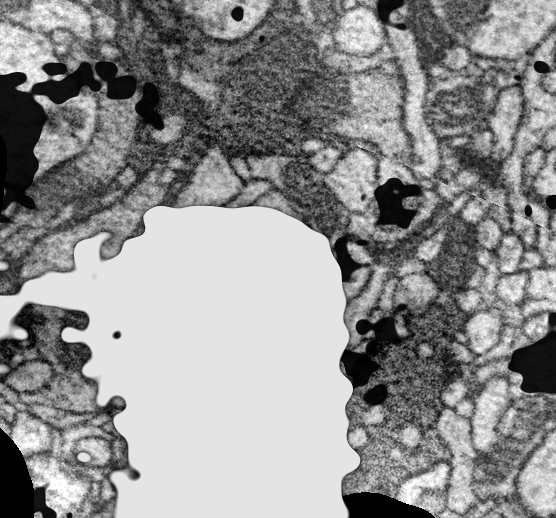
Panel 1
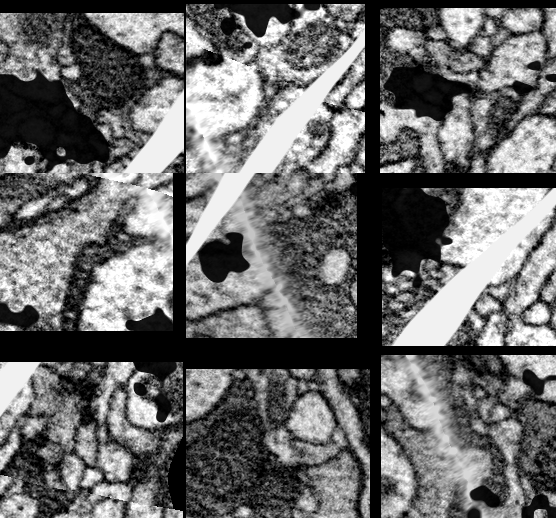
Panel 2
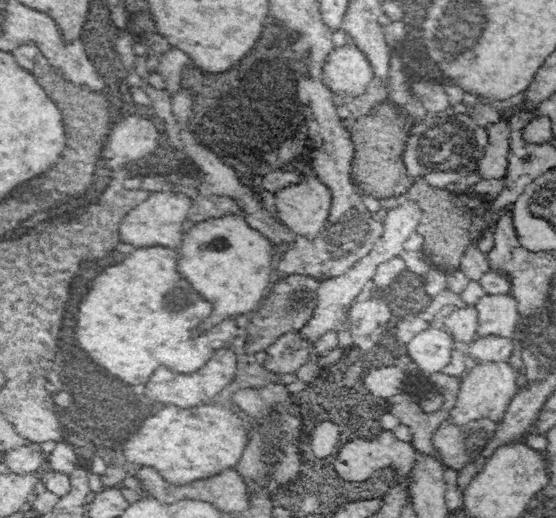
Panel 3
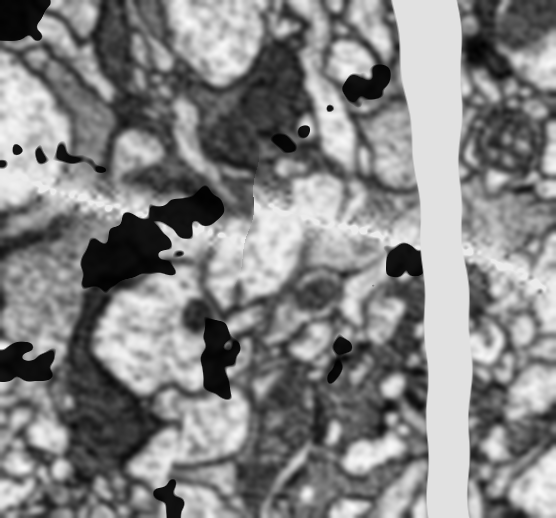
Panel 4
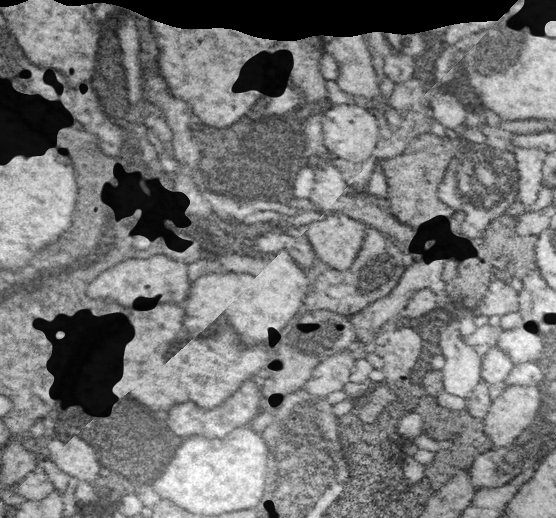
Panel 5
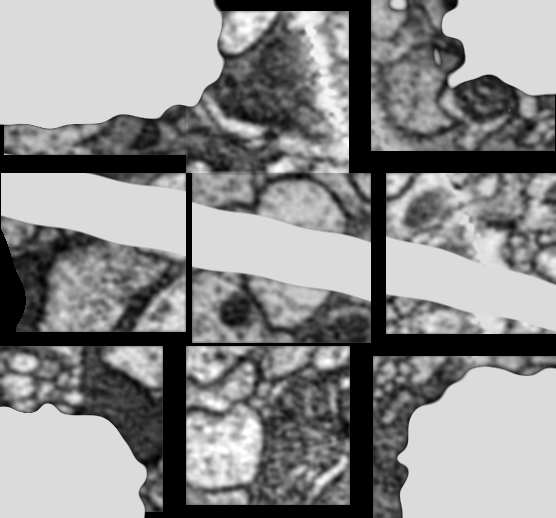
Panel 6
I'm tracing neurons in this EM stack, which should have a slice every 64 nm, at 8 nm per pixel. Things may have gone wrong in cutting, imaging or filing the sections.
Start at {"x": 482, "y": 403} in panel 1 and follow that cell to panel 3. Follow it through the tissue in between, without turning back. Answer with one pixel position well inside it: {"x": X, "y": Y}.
{"x": 428, "y": 474}

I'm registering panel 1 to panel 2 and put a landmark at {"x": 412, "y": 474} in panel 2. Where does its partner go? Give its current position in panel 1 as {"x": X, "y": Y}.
{"x": 100, "y": 107}

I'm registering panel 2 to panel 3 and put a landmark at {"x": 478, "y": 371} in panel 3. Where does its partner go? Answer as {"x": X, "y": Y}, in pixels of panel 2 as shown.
{"x": 512, "y": 36}

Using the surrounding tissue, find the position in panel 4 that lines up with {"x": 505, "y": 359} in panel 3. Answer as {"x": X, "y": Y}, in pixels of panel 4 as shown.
{"x": 555, "y": 365}

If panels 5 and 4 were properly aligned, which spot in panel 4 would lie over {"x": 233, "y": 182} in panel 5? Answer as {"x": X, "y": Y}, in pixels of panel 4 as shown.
{"x": 236, "y": 141}

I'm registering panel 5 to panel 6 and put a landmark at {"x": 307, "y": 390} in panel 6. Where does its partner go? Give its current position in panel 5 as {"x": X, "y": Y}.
{"x": 309, "y": 409}

